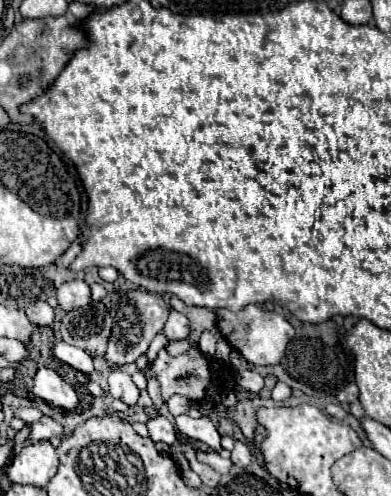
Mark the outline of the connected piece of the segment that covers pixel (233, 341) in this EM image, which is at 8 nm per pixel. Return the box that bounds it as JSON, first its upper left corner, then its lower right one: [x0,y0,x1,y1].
[215,305,295,365]

